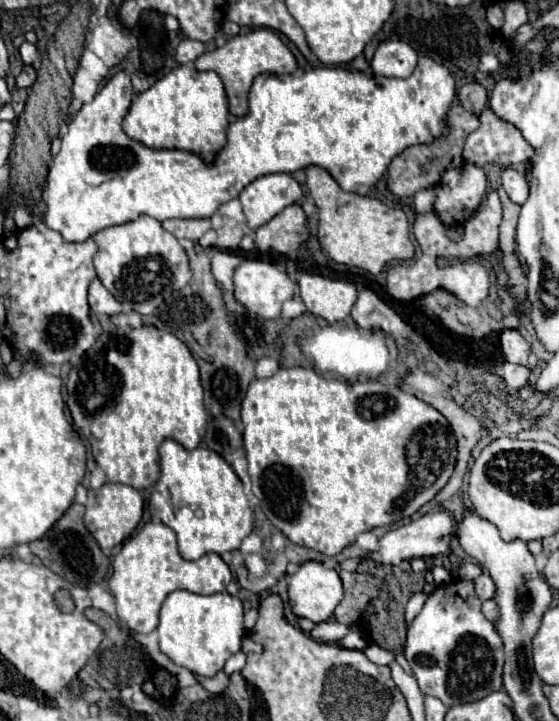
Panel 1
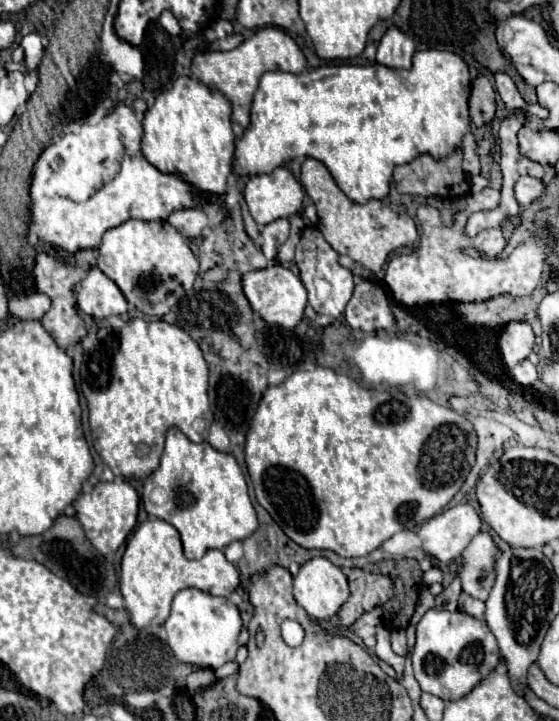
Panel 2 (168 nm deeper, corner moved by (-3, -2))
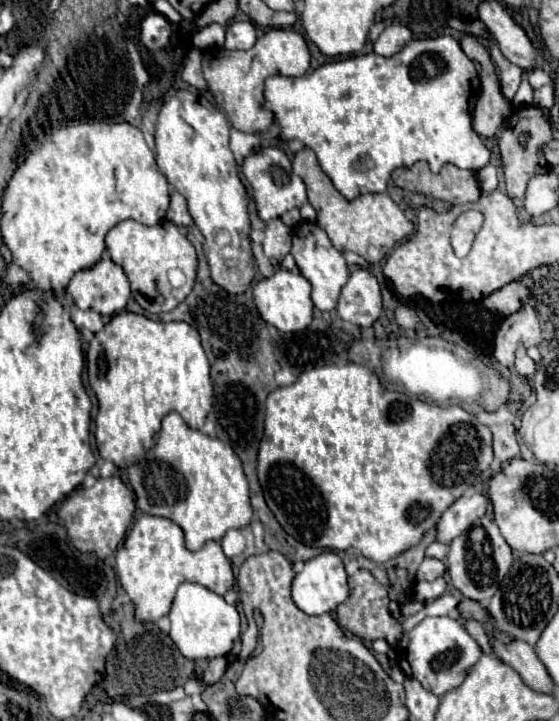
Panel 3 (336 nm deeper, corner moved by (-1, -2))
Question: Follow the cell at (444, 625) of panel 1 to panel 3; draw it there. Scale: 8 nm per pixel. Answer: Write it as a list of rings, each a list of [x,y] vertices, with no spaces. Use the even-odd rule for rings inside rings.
[[[428,616],[414,630],[408,632],[408,640],[404,632],[400,644],[396,646],[396,656],[398,666],[408,678],[416,678],[426,690],[442,696],[462,684],[462,678],[468,674],[470,666],[474,666],[482,656],[482,650],[458,620],[450,616]]]

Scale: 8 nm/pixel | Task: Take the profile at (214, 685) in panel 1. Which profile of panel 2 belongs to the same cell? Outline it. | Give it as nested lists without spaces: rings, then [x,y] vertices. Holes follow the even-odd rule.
[[[194,670],[194,672],[186,678],[186,688],[188,688],[188,690],[198,690],[198,688],[212,686],[214,682],[216,682],[214,670]]]

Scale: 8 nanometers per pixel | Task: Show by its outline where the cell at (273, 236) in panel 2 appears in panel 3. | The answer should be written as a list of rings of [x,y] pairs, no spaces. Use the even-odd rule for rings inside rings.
[[[270,220],[266,224],[266,230],[264,230],[264,254],[266,258],[272,262],[274,268],[280,266],[280,260],[290,252],[292,248],[292,236],[290,236],[290,228],[280,220]]]

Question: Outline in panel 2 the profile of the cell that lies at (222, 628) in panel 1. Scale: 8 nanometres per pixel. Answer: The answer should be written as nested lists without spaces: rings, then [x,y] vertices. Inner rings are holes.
[[[184,588],[174,596],[172,612],[164,622],[164,628],[168,632],[168,646],[178,662],[216,670],[236,658],[242,618],[236,604],[232,604],[228,598],[210,596],[196,588]]]

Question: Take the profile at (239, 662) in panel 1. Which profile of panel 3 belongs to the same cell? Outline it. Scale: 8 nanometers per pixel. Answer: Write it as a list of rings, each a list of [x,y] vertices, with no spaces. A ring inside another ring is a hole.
[[[218,657],[209,661],[209,664],[202,675],[202,680],[206,685],[212,685],[224,675],[228,667],[226,657]]]

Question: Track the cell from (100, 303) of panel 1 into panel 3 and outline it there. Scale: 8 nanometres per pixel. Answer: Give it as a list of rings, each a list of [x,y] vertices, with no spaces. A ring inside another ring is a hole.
[[[102,256],[94,268],[82,270],[70,280],[64,298],[82,310],[94,308],[104,316],[112,316],[124,310],[130,298],[130,282],[110,256]]]

